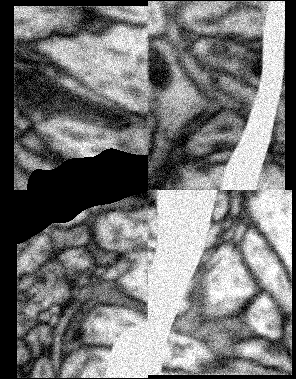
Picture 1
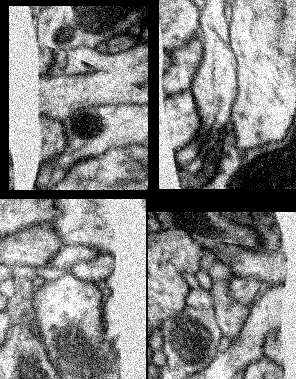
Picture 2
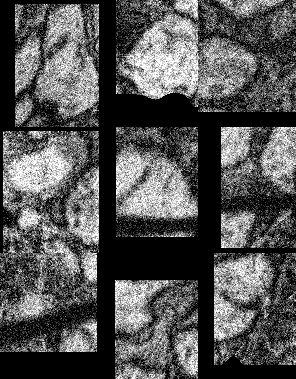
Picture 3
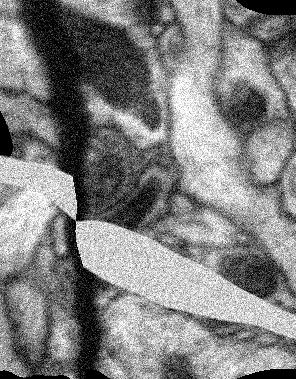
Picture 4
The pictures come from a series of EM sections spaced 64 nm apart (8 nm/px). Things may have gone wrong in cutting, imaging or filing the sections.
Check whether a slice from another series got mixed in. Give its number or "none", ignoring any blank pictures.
3

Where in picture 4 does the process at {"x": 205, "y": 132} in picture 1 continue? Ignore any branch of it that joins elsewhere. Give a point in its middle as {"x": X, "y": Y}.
{"x": 237, "y": 10}

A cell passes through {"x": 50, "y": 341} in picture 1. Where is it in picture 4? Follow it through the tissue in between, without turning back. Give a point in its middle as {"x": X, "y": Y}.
{"x": 179, "y": 202}

